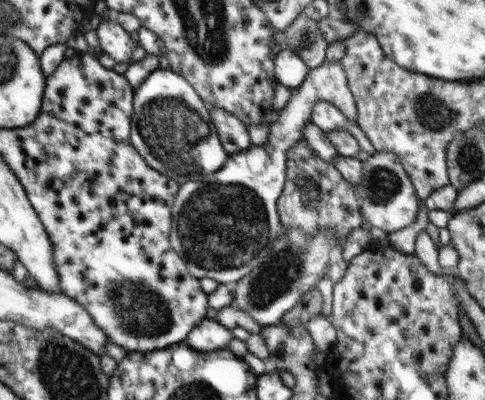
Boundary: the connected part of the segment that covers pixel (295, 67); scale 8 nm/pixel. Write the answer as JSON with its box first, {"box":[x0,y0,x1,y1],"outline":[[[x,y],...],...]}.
{"box":[275,45,310,89],"outline":[[[284,45],[275,54],[275,75],[282,86],[295,89],[305,81],[310,71],[290,45]]]}

